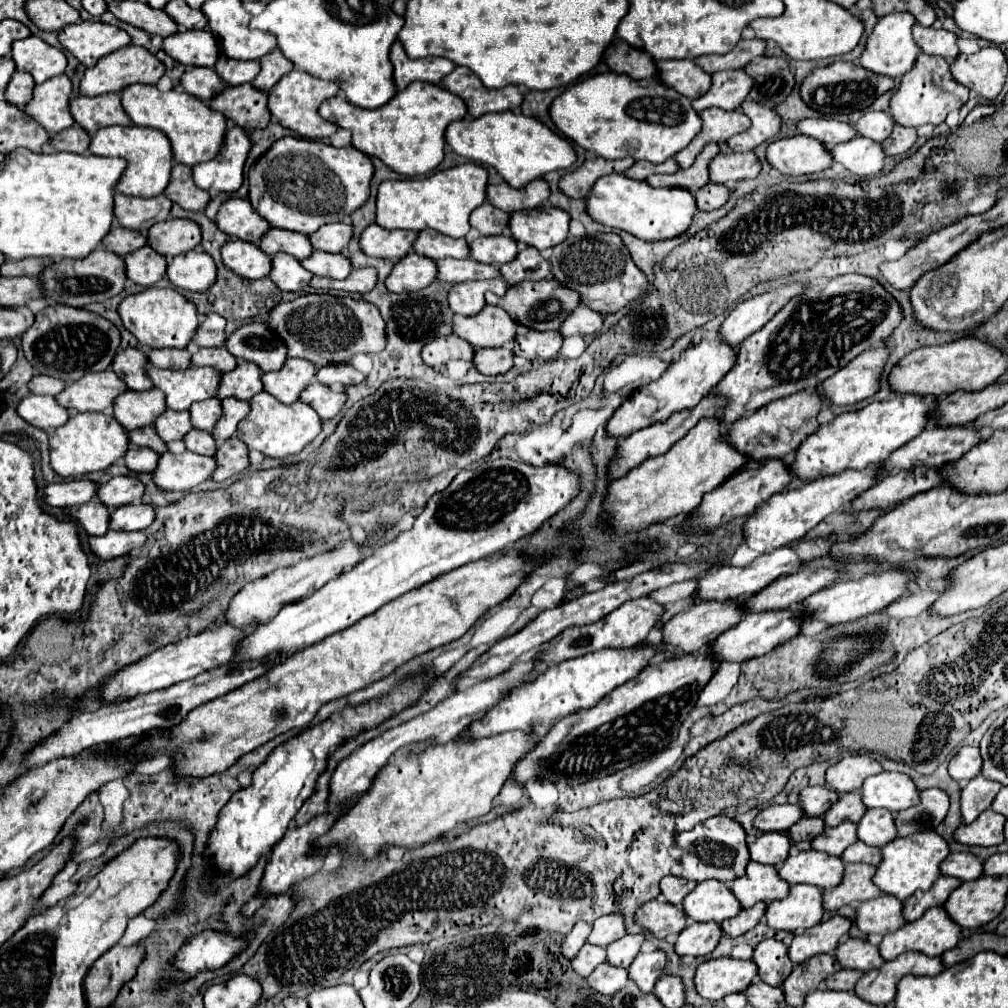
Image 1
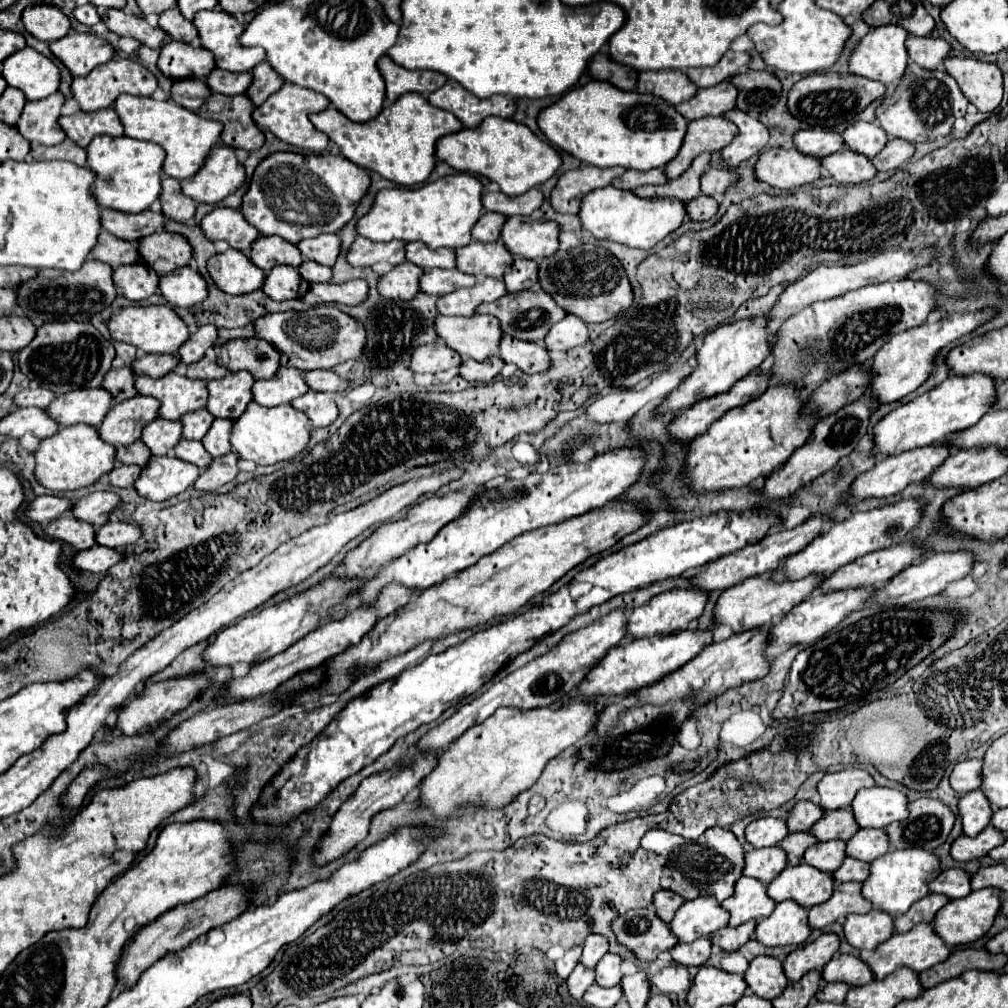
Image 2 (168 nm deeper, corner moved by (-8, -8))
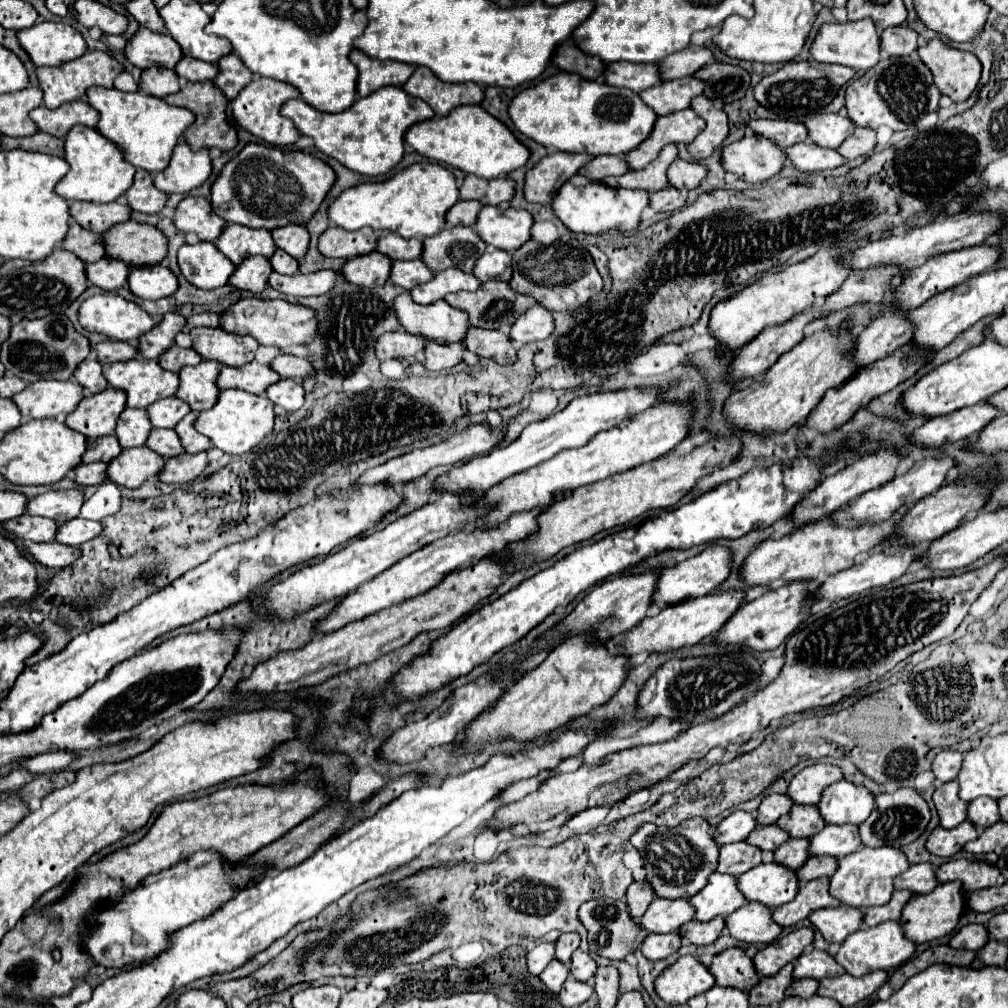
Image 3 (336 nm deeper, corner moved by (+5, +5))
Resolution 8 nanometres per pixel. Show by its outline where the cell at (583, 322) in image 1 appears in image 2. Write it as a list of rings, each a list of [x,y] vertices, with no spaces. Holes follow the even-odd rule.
[[[566,315],[562,321],[552,325],[544,337],[544,347],[548,351],[568,351],[588,341],[588,327],[584,321]]]

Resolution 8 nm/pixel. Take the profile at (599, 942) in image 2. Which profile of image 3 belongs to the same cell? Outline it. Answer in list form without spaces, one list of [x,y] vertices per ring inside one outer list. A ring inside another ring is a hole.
[[[561,934],[559,940],[557,940],[557,950],[555,950],[555,958],[557,960],[563,960],[563,962],[569,962],[571,960],[571,954],[579,948],[581,944],[581,936],[579,934]]]

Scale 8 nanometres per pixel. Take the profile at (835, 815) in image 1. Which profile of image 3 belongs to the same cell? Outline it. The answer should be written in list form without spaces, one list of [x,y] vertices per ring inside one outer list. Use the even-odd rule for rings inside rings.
[[[795,804],[789,814],[777,820],[777,824],[787,830],[791,838],[811,838],[825,826],[819,808],[811,804]]]

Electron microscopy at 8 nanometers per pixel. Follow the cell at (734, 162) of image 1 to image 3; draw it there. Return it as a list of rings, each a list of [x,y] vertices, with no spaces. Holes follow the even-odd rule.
[[[675,160],[669,170],[667,170],[667,176],[669,176],[669,184],[675,186],[677,190],[681,192],[689,192],[693,188],[697,188],[705,176],[707,176],[707,166],[703,166],[701,162],[687,162],[687,160]]]

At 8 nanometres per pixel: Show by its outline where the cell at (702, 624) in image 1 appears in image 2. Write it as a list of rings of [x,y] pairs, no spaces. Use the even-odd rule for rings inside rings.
[[[770,575],[748,577],[742,583],[726,589],[722,593],[722,597],[718,599],[718,605],[714,609],[716,623],[730,625],[734,633],[748,631],[752,627],[770,627],[772,621],[782,619],[792,607],[806,601],[818,589],[820,583],[822,583],[822,579],[816,575],[808,575],[800,581],[782,581],[782,583],[774,581]]]

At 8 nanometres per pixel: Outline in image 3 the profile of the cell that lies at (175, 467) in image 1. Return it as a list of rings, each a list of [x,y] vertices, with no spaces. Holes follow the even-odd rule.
[[[127,448],[115,460],[109,462],[107,478],[125,488],[139,488],[147,478],[157,476],[163,470],[165,458],[151,448]]]

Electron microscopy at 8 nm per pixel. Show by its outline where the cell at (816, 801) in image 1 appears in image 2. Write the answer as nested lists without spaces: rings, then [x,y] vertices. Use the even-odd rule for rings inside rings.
[[[798,801],[792,809],[792,813],[786,819],[788,831],[796,833],[796,831],[808,831],[818,819],[822,817],[822,809],[820,805],[814,805],[810,801]]]

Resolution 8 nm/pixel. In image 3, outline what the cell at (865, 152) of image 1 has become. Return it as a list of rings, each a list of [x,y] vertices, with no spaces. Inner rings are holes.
[[[811,140],[793,144],[785,152],[787,158],[793,162],[793,166],[803,172],[819,172],[819,170],[829,170],[847,164],[837,150],[819,148],[819,144],[811,144]]]

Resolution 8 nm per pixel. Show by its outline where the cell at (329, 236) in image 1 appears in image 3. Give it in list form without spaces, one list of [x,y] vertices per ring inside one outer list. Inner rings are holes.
[[[289,224],[289,226],[283,226],[283,228],[275,228],[271,232],[271,236],[273,236],[277,248],[287,250],[287,254],[291,254],[293,258],[301,260],[307,254],[311,234],[307,232],[305,226],[301,226],[301,224]]]

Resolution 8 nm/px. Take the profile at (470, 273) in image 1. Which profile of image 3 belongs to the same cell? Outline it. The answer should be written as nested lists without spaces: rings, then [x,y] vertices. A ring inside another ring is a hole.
[[[393,260],[391,282],[401,288],[411,290],[427,280],[433,280],[433,278],[435,278],[435,274],[427,268],[427,264],[423,264],[423,260],[411,260],[411,262]]]

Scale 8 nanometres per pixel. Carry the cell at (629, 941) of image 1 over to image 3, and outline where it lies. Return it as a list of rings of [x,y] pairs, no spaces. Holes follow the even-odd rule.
[[[577,950],[577,952],[573,954],[573,958],[571,958],[571,968],[569,968],[569,970],[571,970],[571,974],[573,974],[577,980],[587,982],[587,980],[591,980],[591,978],[595,976],[597,964],[595,964],[595,960],[591,958],[589,952]]]

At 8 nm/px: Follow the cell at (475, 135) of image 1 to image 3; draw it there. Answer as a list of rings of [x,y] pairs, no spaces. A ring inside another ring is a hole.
[[[459,106],[451,110],[449,116],[431,118],[427,122],[419,122],[411,126],[405,134],[407,144],[411,144],[421,156],[435,160],[445,166],[459,168],[467,174],[475,174],[479,178],[495,178],[489,174],[509,174],[527,164],[531,152],[525,144],[521,144],[515,134],[495,116],[491,116],[481,106]]]

